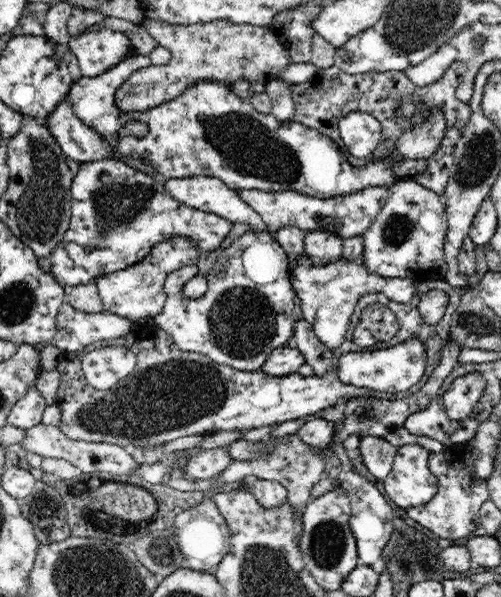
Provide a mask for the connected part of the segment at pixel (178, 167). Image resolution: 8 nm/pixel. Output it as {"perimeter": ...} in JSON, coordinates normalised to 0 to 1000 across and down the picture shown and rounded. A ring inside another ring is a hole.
{"perimeter":[[[319,75],[309,79],[297,94],[275,90],[246,101],[234,111],[214,117],[198,127],[162,129],[148,136],[138,154],[136,171],[154,198],[198,223],[206,233],[214,233],[222,256],[242,256],[244,261],[271,265],[271,268],[295,268],[307,281],[307,296],[317,302],[341,298],[417,295],[441,300],[457,315],[469,320],[513,317],[529,322],[593,320],[607,327],[627,328],[639,333],[655,333],[683,325],[717,322],[733,313],[772,312],[790,307],[784,278],[816,268],[848,268],[884,255],[890,211],[886,188],[870,179],[844,201],[844,208],[824,211],[820,218],[808,218],[792,235],[792,241],[780,251],[772,270],[750,270],[725,280],[701,280],[697,266],[685,265],[681,250],[673,240],[643,221],[627,214],[613,214],[597,204],[555,204],[545,189],[521,191],[497,171],[475,164],[449,141],[427,134],[397,134],[375,144],[347,168],[321,174],[311,181],[299,181],[289,188],[240,188],[230,176],[230,154],[236,151],[242,132],[273,121],[281,114],[297,111],[323,111],[341,97],[341,87]],[[253,204],[289,204],[297,219],[285,229],[265,226],[236,231],[236,218]]]}

